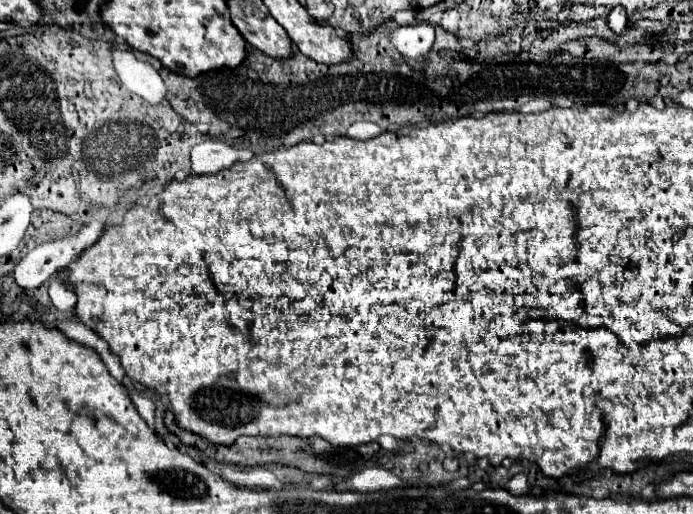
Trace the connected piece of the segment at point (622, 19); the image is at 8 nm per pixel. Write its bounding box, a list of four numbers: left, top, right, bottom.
[608,6,628,34]

